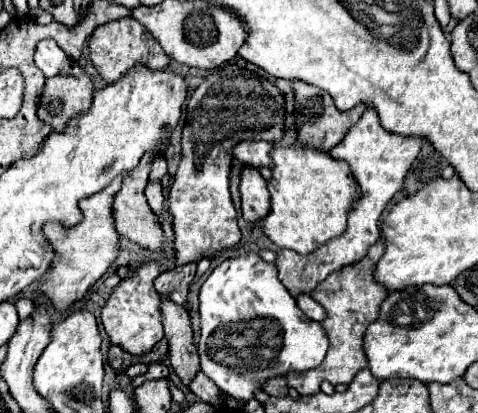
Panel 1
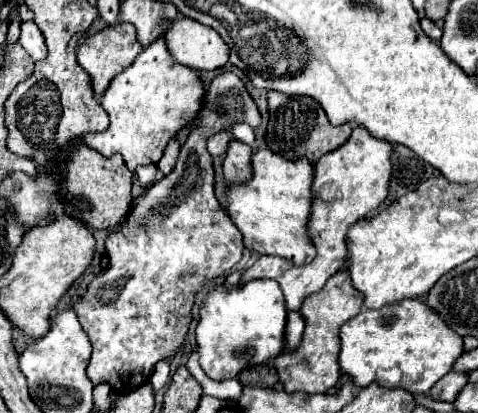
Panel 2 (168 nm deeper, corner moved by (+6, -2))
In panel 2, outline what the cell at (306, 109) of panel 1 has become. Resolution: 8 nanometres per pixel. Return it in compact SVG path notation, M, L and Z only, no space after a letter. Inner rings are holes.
M268 92L268 102L270 102L270 122L266 130L266 144L272 152L282 154L288 160L296 160L300 156L306 156L312 164L326 152L336 150L342 146L350 132L350 124L340 124L332 126L330 120L326 118L326 112L322 110L320 102L308 96L288 96L282 92Z

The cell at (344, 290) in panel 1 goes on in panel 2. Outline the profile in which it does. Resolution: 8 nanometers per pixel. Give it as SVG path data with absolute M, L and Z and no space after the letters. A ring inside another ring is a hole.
M346 268L336 272L320 292L310 294L304 300L304 304L300 308L300 314L306 320L306 330L304 330L304 336L302 336L302 344L294 352L280 354L274 360L278 378L284 384L286 392L320 394L320 392L326 392L326 390L334 388L340 382L340 378L342 378L342 370L340 370L340 364L338 364L340 328L342 328L344 322L354 318L362 310L362 306L364 306L364 296L352 286L350 272Z

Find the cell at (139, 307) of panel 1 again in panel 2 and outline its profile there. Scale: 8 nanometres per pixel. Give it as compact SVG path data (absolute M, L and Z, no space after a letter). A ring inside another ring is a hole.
M224 72L212 80L208 92L204 94L202 108L192 122L196 124L196 128L182 144L176 168L158 184L152 184L152 188L148 188L136 200L136 206L132 206L120 230L108 236L106 252L110 266L104 274L94 278L94 282L88 286L88 292L82 296L82 302L74 304L78 320L82 320L82 326L90 334L90 342L94 348L88 366L88 378L94 384L110 382L112 390L122 394L148 380L154 364L162 358L172 358L184 342L192 320L190 310L194 304L194 294L206 280L228 274L232 266L242 258L242 236L214 196L212 156L206 150L206 142L212 134L228 130L232 124L238 122L250 124L256 130L262 122L262 116L242 80L232 72Z

